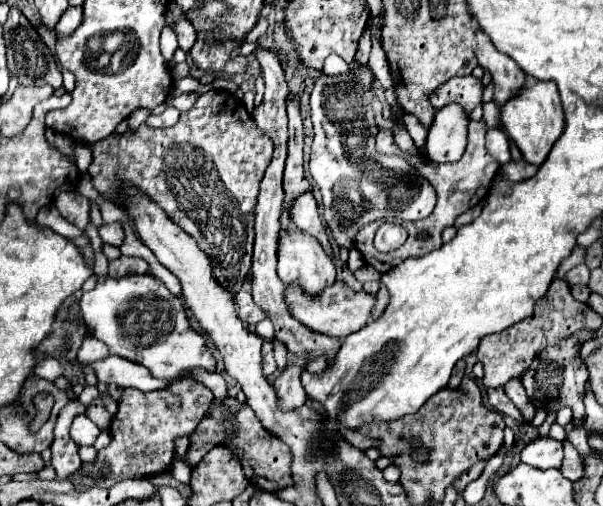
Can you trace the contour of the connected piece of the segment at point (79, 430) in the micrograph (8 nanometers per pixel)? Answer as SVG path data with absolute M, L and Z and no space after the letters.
M82 414L82 416L74 418L72 428L70 428L70 436L76 440L76 444L94 444L98 434L100 434L98 426L88 416Z

